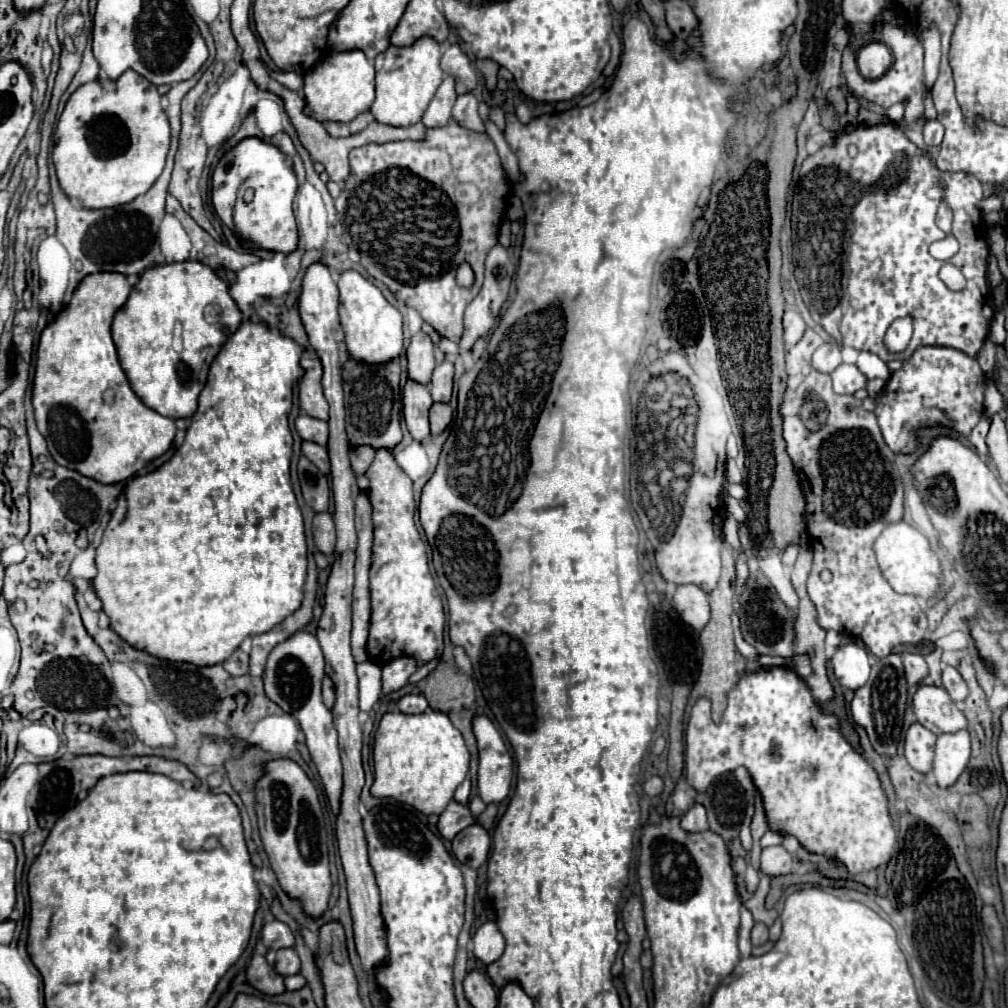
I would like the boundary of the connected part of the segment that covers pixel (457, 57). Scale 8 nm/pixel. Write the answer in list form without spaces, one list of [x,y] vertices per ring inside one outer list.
[[[455,43],[449,45],[441,57],[441,69],[447,75],[453,75],[457,81],[457,93],[467,93],[473,91],[477,85],[477,71],[471,63],[471,59],[467,57],[467,53]]]

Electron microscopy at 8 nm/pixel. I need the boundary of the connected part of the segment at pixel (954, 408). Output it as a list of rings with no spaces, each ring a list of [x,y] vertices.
[[[923,345],[903,361],[899,371],[891,373],[887,387],[877,397],[875,415],[887,445],[895,453],[911,453],[917,447],[913,429],[923,425],[941,423],[967,437],[981,419],[983,391],[985,375],[975,357],[953,347]]]

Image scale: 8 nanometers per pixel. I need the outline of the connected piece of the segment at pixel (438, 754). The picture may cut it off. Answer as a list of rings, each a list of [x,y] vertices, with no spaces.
[[[427,709],[419,715],[385,713],[373,745],[375,783],[371,795],[393,797],[413,805],[417,811],[431,815],[441,813],[453,799],[455,789],[461,785],[469,771],[469,751],[463,735],[453,727],[451,719],[441,711]]]

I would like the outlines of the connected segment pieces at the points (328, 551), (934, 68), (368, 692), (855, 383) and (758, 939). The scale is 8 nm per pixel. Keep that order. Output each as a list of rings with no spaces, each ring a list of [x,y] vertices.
[[[317,513],[313,519],[313,537],[317,551],[331,557],[335,551],[335,525],[329,513]]]
[[[935,27],[921,31],[921,39],[923,39],[923,47],[925,47],[925,85],[927,85],[927,89],[931,89],[937,79],[937,71],[939,71],[941,41],[939,41],[939,33]]]
[[[365,661],[357,665],[357,677],[359,677],[359,707],[363,711],[371,711],[383,695],[381,669],[375,663]]]
[[[845,363],[831,373],[831,379],[833,379],[835,393],[841,395],[851,395],[857,389],[863,389],[867,383],[867,377],[855,365],[845,365]]]
[[[755,923],[753,931],[751,931],[751,941],[753,941],[753,945],[759,947],[759,945],[767,943],[767,939],[769,939],[769,929],[767,929],[763,923]]]

